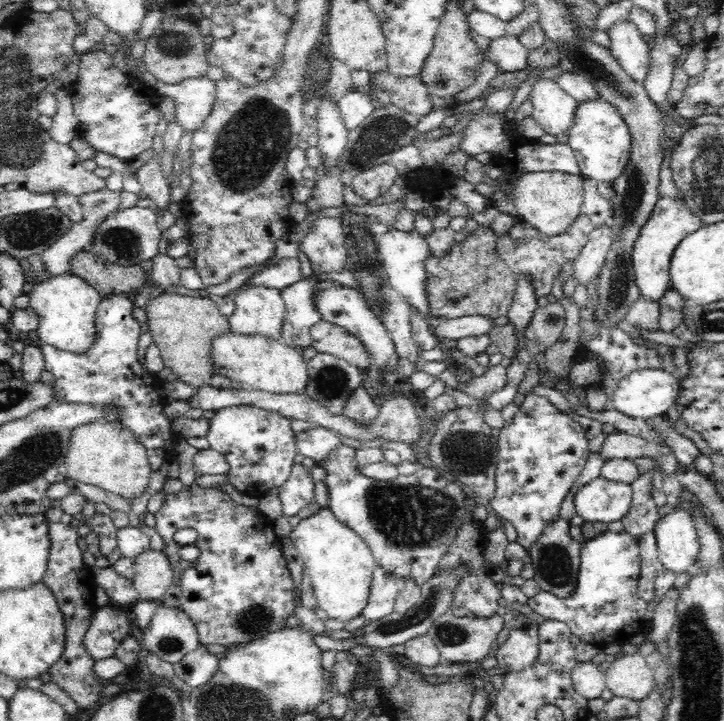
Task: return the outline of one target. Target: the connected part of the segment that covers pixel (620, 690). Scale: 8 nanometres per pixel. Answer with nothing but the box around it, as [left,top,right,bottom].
[603,653,655,700]

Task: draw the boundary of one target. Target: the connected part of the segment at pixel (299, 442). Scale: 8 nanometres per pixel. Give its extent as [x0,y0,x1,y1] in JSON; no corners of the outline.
[296,427,340,464]

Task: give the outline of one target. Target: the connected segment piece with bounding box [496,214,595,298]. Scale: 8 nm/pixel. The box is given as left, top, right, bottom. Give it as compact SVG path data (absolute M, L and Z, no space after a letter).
M582 214L578 215L578 218L564 234L557 236L545 236L525 221L514 223L506 236L498 238L496 243L497 255L505 260L505 263L517 276L520 274L526 276L527 274L531 278L531 285L537 298L545 297L550 295L550 290L552 290L555 278L559 275L562 266L570 260L573 261L580 254L594 229L588 216Z

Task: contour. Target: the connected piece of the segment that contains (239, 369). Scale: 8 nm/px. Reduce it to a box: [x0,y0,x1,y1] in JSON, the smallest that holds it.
[212,330,308,394]

